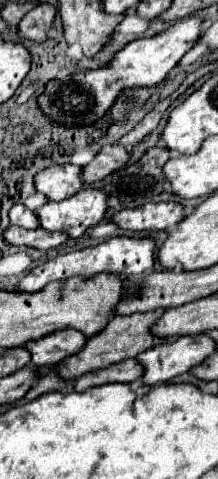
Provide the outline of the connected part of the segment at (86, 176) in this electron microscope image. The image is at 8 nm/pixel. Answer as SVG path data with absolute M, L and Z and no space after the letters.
M107 144L99 150L93 162L83 166L83 182L85 184L99 182L111 172L127 166L127 162L129 162L129 152L121 144Z

